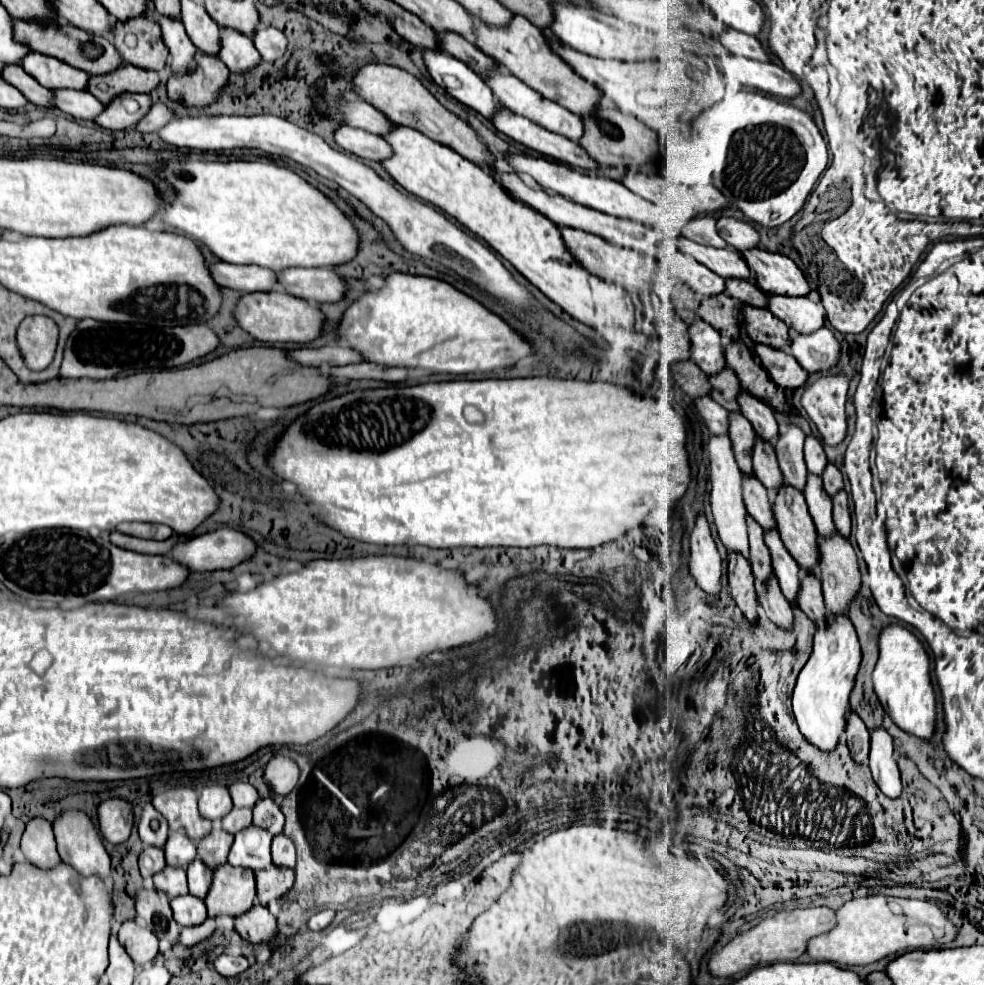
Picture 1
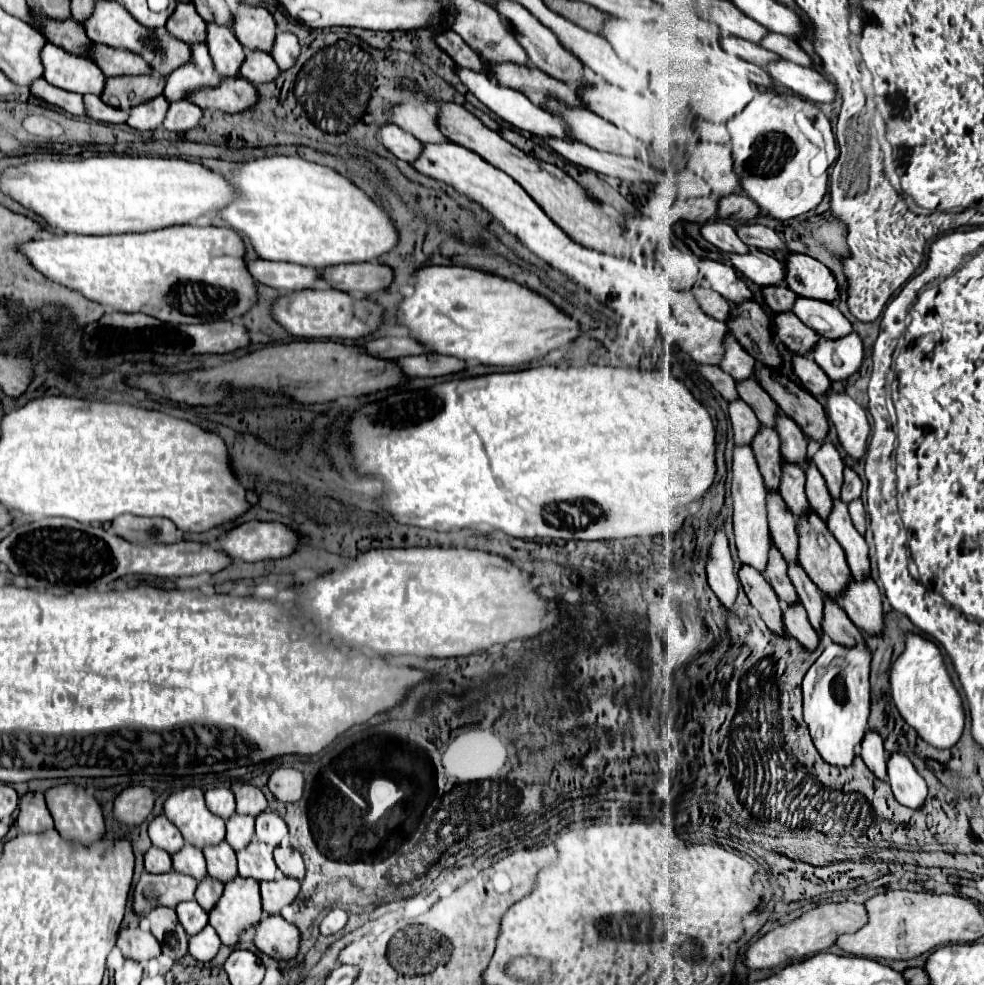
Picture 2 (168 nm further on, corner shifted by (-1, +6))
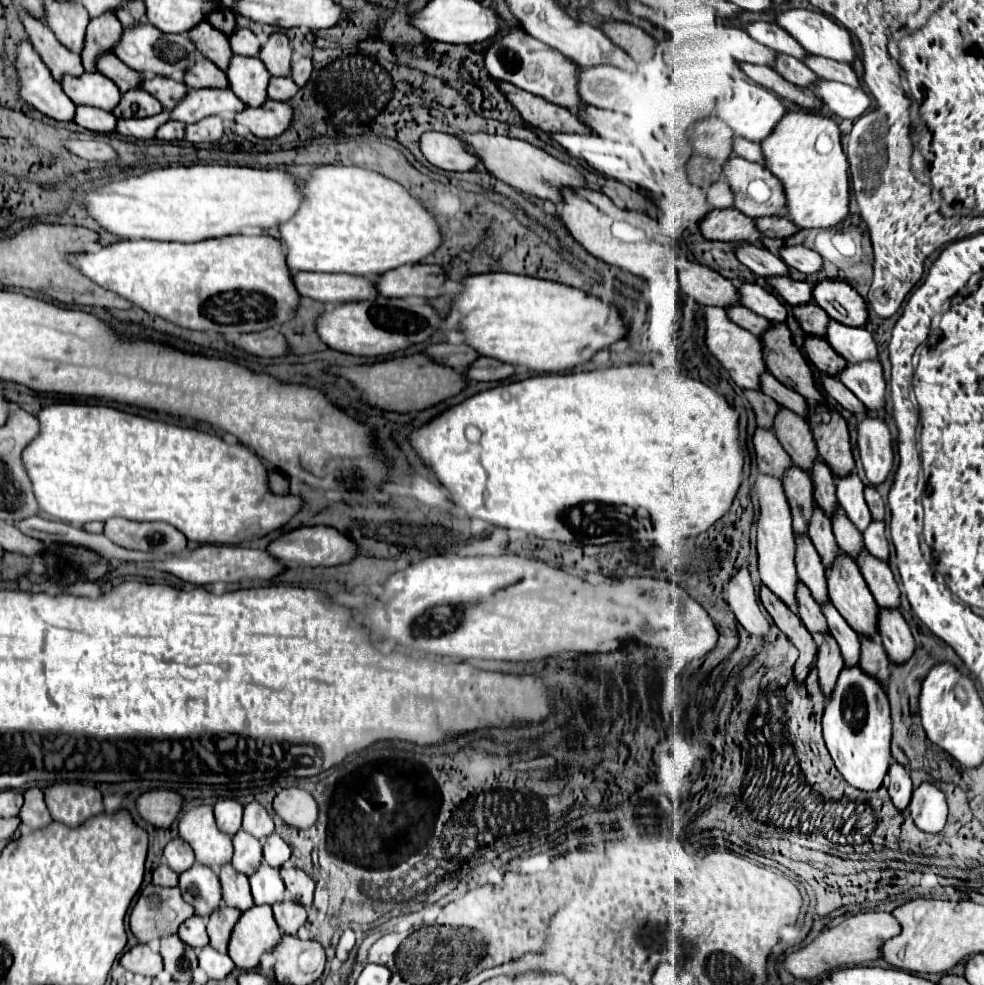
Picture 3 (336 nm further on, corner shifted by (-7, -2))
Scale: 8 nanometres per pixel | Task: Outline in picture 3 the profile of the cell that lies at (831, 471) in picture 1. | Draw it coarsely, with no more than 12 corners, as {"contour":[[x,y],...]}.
{"contour":[[868,485],[864,497],[872,517],[882,521],[886,513],[882,497]]}

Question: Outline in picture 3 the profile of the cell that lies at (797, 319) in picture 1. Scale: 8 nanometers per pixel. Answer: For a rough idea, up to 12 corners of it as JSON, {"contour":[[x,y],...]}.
{"contour":[[830,319],[826,339],[848,363],[878,357],[864,327]]}

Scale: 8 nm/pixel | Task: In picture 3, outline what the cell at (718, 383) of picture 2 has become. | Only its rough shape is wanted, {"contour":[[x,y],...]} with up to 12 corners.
{"contour":[[742,391],[758,427],[772,427],[778,403],[760,391]]}

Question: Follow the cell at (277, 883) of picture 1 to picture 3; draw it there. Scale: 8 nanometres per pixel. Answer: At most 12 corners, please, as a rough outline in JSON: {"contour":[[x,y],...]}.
{"contour":[[296,901],[272,905],[278,927],[296,935],[306,909]]}

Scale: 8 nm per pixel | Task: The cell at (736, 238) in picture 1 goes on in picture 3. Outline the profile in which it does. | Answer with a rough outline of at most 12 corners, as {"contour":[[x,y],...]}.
{"contour":[[804,245],[780,247],[788,267],[802,273],[822,269],[822,257]]}

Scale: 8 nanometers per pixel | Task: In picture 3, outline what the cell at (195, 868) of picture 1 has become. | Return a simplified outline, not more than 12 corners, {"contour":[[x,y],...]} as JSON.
{"contour":[[232,907],[208,917],[210,945],[226,953],[228,937],[240,917]]}

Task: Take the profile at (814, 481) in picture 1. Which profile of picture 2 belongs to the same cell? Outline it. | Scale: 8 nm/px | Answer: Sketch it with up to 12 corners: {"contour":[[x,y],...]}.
{"contour":[[834,499],[826,525],[842,545],[854,579],[870,577],[870,547],[848,505]]}

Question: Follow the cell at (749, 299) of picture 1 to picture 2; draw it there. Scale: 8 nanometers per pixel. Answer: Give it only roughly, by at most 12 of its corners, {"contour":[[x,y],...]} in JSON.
{"contour":[[784,283],[766,287],[764,301],[774,313],[792,311],[798,295]]}

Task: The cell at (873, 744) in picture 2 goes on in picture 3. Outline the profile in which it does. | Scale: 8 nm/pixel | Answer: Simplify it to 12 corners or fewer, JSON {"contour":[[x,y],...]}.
{"contour":[[896,761],[888,769],[888,793],[900,811],[906,811],[912,781]]}

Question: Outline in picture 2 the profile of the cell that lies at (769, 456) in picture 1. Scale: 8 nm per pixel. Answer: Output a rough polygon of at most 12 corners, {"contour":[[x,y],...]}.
{"contour":[[782,463],[780,495],[796,517],[812,511],[802,467]]}

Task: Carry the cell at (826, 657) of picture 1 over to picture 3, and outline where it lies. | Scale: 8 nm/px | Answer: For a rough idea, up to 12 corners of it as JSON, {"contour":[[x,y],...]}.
{"contour":[[844,667],[822,735],[840,775],[876,791],[892,761],[884,687]]}

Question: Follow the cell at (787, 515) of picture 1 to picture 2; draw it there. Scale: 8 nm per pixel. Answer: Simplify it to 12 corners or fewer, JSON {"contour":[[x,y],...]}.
{"contour":[[818,515],[800,517],[802,569],[826,597],[852,581],[844,549]]}

